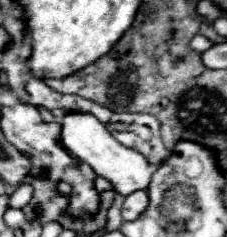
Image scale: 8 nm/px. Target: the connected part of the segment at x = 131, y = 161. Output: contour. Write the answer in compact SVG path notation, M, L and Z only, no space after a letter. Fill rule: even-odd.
M83 112L67 114L67 116L61 118L61 124L63 124L63 144L77 158L81 158L83 162L87 162L95 170L95 174L111 180L113 186L115 186L115 190L121 196L129 196L129 194L133 194L137 190L147 190L147 186L151 182L151 176L153 176L151 164L139 152L135 152L135 150L125 148L123 144L119 144L111 136L111 132L95 116L83 114Z

